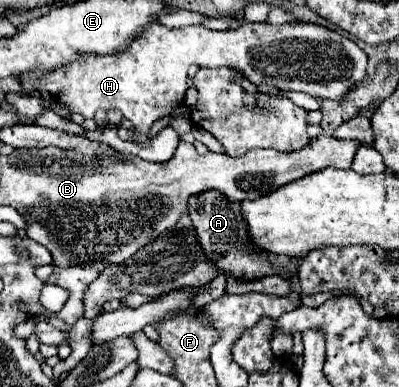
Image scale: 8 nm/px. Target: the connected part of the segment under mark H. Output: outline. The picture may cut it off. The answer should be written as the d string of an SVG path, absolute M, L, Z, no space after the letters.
M244 22L232 30L208 30L204 26L184 26L184 28L166 28L162 24L150 24L134 44L126 52L112 56L80 56L76 62L50 72L46 76L36 76L34 72L24 74L20 84L24 90L48 92L56 102L62 102L70 108L70 114L80 114L86 120L94 118L98 110L120 110L126 120L132 122L134 130L140 134L148 134L150 126L168 116L176 106L182 104L186 94L186 78L188 66L198 64L202 68L238 68L254 86L268 86L276 90L294 90L304 92L312 98L332 98L342 100L354 84L362 82L366 76L366 54L364 50L350 38L338 34L336 30L310 24L310 22L284 22L284 24L268 24L268 22Z

